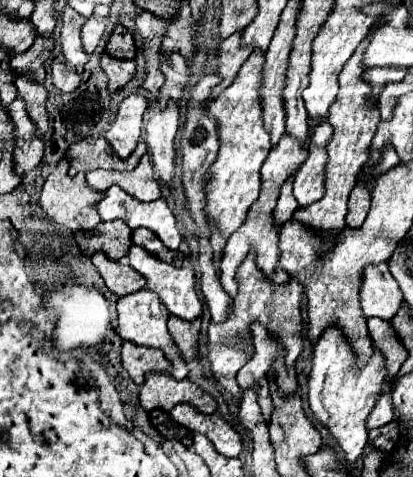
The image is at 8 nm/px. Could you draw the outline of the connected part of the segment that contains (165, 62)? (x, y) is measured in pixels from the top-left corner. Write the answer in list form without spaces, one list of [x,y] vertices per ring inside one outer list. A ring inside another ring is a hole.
[[[173,52],[173,54],[159,54],[159,68],[165,76],[165,82],[161,86],[161,102],[167,100],[179,100],[181,98],[181,90],[183,86],[187,86],[189,82],[189,72],[187,72],[187,64],[185,58],[181,58],[181,54]]]

